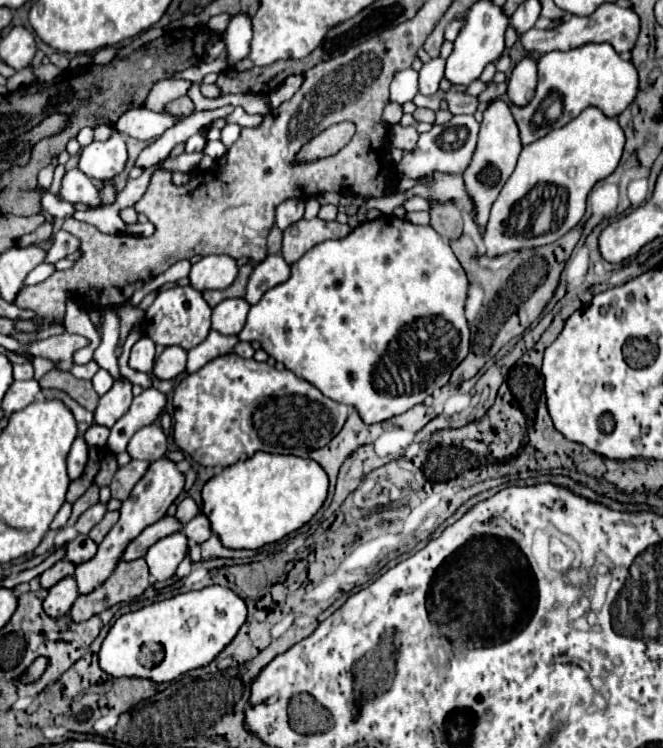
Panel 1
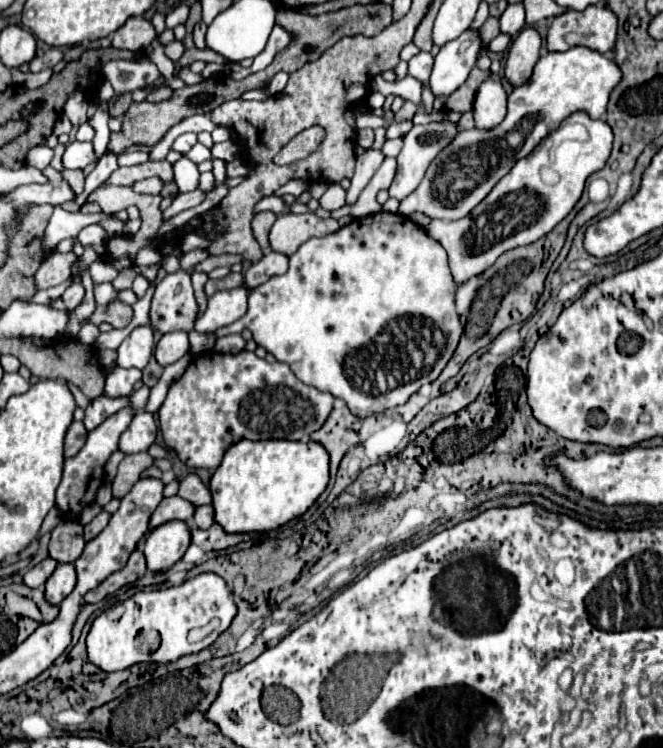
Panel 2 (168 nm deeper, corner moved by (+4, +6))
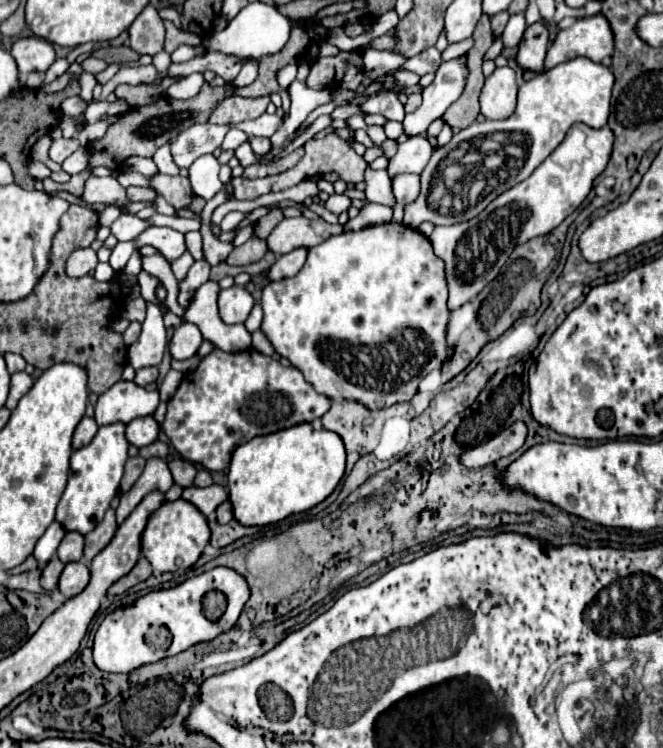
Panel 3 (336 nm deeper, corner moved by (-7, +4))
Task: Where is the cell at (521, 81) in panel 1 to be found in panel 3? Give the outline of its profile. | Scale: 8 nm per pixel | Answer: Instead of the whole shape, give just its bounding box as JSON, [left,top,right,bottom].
[516,22,548,74]

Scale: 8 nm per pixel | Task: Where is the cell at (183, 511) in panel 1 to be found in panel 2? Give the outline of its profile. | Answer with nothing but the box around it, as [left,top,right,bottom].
[179,474,211,506]

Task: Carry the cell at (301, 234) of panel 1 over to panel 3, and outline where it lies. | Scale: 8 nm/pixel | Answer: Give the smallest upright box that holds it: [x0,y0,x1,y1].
[266,216,344,256]

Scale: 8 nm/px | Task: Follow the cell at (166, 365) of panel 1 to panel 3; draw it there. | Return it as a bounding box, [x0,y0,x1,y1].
[170,324,202,360]

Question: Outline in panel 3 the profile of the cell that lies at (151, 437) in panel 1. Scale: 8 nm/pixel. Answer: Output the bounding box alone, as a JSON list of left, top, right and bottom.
[126,416,160,448]

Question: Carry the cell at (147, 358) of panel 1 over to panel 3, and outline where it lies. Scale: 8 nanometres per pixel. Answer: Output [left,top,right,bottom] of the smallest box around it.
[128,302,168,370]

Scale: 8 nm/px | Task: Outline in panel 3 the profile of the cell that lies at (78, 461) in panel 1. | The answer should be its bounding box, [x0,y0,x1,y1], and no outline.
[72,416,98,450]

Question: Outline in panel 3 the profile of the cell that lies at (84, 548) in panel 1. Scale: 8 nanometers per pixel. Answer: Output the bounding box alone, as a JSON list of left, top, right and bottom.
[56,532,84,564]

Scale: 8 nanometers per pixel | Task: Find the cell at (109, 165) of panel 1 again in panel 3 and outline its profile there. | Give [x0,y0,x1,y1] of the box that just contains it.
[62,148,90,174]

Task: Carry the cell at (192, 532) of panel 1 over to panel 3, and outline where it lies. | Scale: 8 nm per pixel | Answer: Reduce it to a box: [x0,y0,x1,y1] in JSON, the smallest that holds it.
[216,500,232,524]

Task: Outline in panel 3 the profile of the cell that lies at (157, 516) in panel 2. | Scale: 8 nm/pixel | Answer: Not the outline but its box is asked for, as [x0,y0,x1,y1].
[182,484,226,516]

